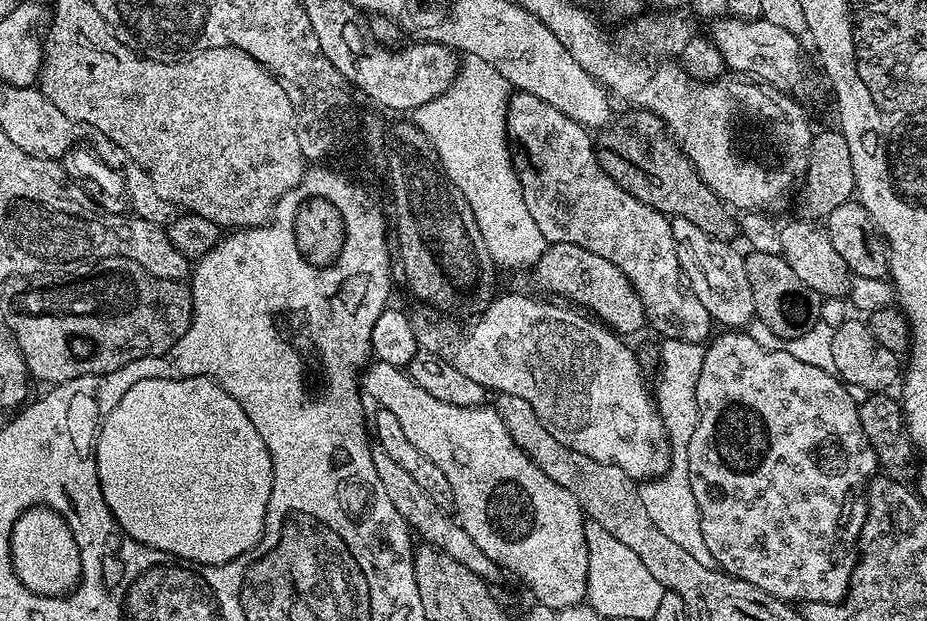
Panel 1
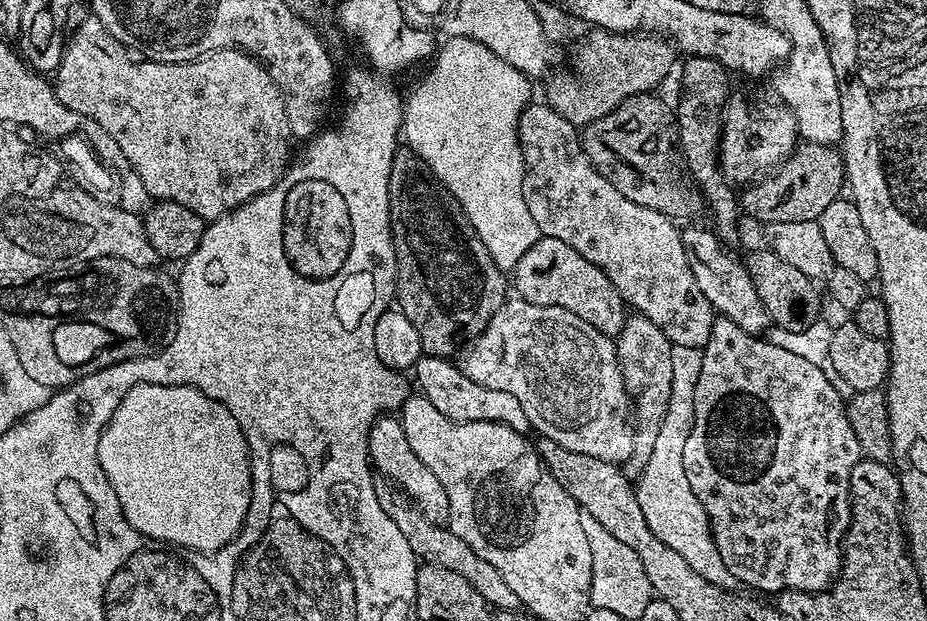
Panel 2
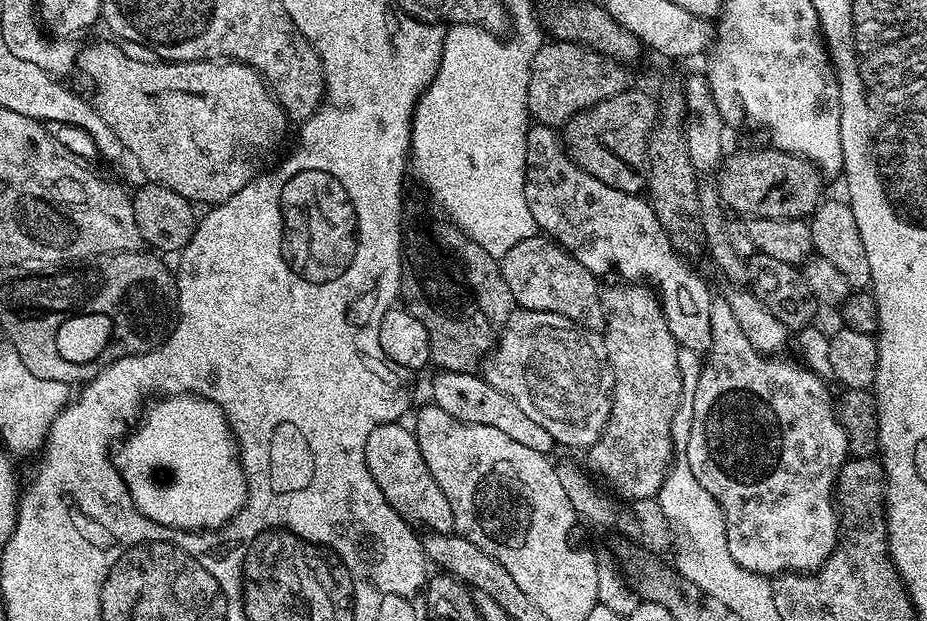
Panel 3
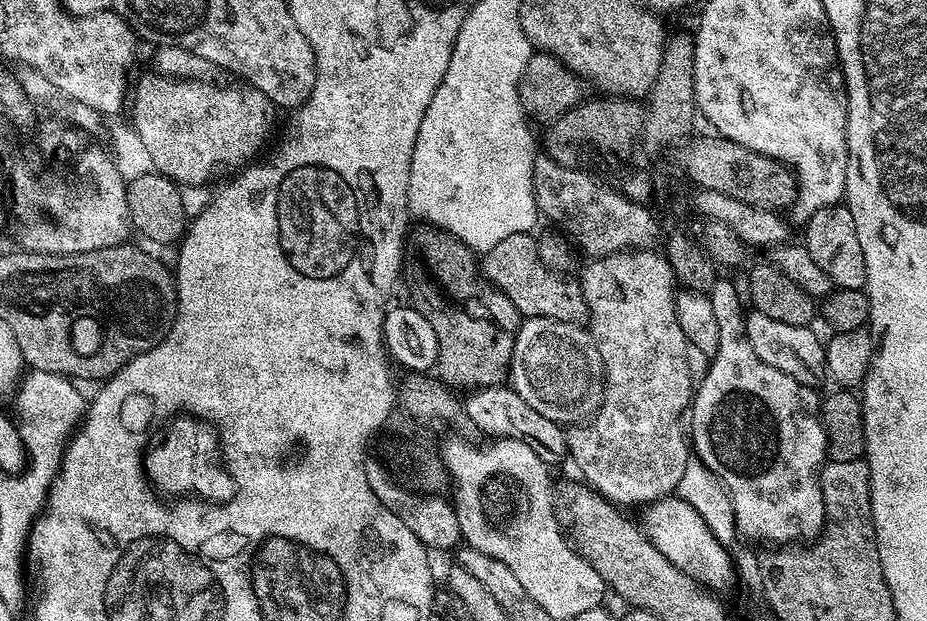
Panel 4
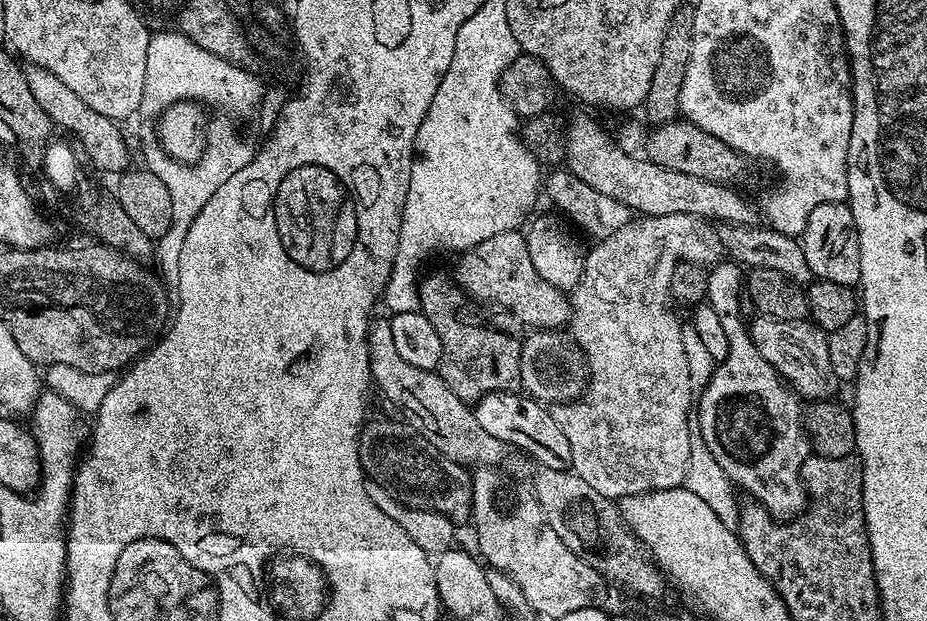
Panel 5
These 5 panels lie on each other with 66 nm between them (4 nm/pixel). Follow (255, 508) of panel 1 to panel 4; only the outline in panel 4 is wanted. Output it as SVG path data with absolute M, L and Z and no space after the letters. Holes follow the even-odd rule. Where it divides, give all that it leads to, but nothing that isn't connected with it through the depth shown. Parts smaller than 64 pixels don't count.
M187 414L177 415L169 419L167 424L164 437L149 452L147 449L143 453L142 467L147 483L157 493L168 498L193 496L204 502L232 499L232 476L218 455L218 437L215 431L205 421Z

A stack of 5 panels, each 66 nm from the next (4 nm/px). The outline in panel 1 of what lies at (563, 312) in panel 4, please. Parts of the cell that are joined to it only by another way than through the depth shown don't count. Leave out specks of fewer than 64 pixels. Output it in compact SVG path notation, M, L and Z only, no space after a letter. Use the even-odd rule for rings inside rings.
M554 243L545 247L532 271L542 289L584 309L617 335L634 334L647 323L641 299L633 290L631 282L618 266L614 266L600 254L569 243Z

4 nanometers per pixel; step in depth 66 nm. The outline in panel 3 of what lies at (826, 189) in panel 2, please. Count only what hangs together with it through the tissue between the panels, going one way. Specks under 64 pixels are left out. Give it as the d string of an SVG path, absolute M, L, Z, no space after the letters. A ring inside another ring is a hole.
M775 146L767 147L761 152L736 152L723 157L718 169L720 199L733 213L745 212L748 218L798 220L811 217L825 195L826 180L820 169L805 156L782 152Z

